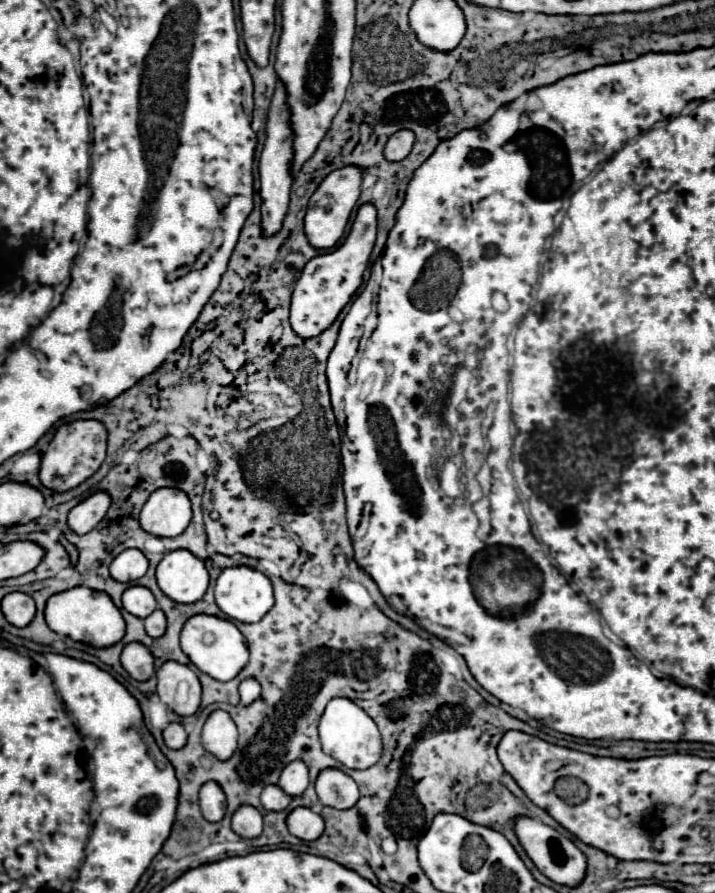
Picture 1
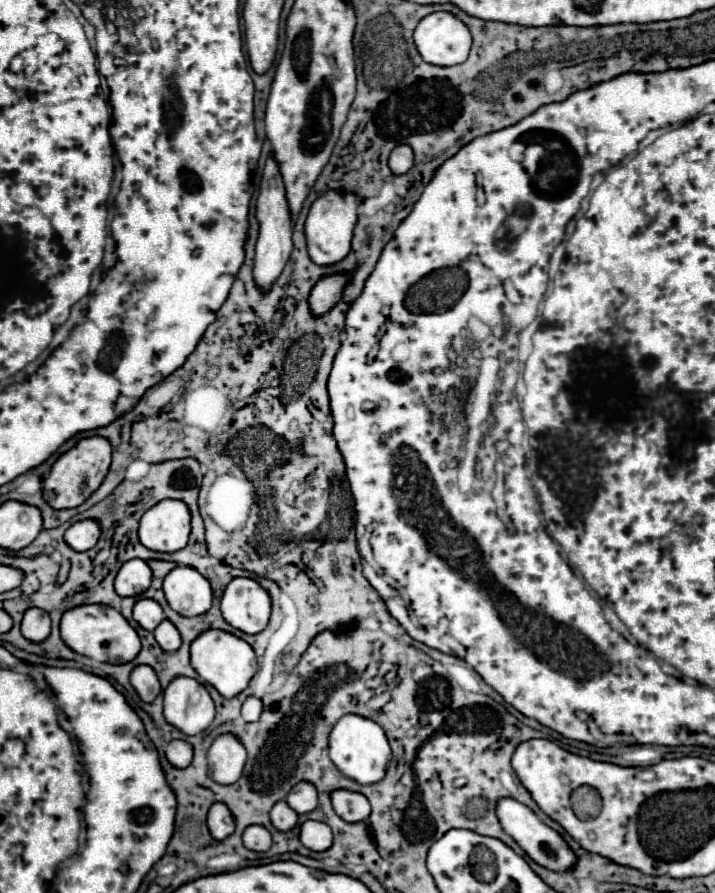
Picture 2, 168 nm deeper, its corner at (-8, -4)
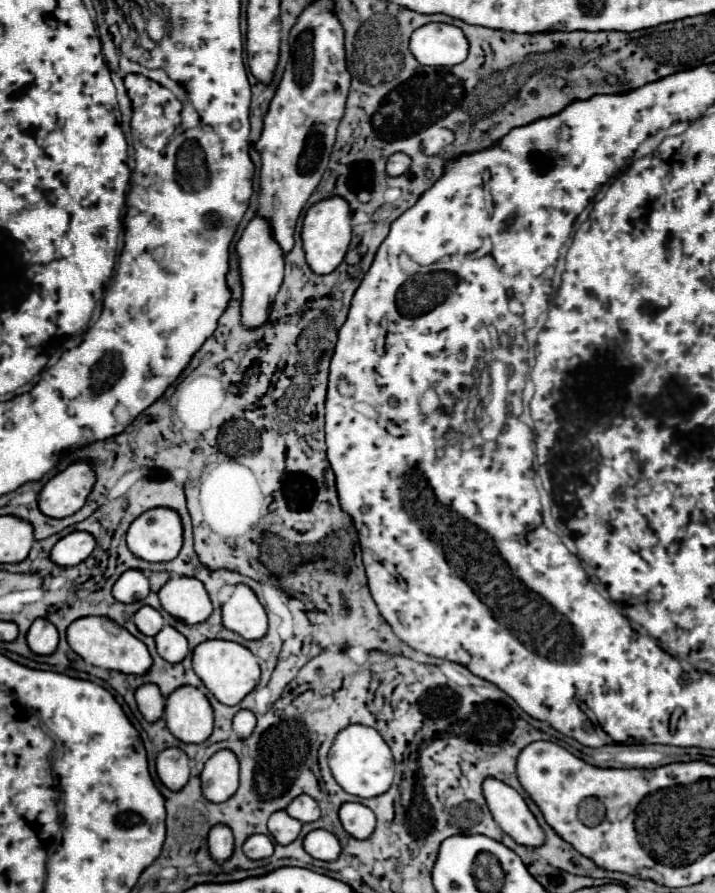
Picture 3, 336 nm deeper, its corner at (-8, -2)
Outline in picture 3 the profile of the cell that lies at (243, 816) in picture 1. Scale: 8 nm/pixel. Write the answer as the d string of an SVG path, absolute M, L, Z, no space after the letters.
M251 835L243 843L243 851L249 859L265 859L273 853L273 841L267 835Z

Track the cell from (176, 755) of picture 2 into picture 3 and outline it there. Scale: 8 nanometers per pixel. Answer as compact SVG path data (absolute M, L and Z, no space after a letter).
M179 747L163 749L157 757L157 775L171 789L179 791L189 779L189 757Z

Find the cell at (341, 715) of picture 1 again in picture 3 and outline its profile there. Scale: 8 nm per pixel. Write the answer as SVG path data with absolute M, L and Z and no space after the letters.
M349 725L341 729L329 751L329 767L335 781L351 795L375 797L385 793L393 783L393 755L385 739L373 727Z

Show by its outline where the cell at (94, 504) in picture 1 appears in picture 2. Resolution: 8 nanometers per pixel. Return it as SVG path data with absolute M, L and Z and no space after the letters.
M79 521L65 531L65 543L73 551L81 553L81 551L89 551L99 541L99 535L101 529L97 529L97 521Z

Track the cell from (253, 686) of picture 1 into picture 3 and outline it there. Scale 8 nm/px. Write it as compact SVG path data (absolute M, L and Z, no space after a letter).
M241 709L237 715L235 715L235 719L233 719L233 731L239 735L239 737L249 737L251 733L253 733L253 729L255 729L255 715L253 715L253 711L249 711L249 709Z

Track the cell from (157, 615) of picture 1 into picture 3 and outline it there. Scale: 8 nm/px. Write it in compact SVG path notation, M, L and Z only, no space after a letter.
M165 625L157 635L155 635L155 641L157 641L157 653L167 659L169 663L179 663L189 647L187 647L187 639L185 635L181 635L177 629Z

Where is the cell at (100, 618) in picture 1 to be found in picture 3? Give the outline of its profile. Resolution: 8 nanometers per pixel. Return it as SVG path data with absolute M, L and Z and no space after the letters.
M85 617L85 619L75 619L69 625L67 631L67 643L73 647L77 655L81 655L87 663L105 667L105 669L115 669L121 673L135 673L141 675L151 667L151 655L145 647L143 641L133 637L125 627L113 623L111 619L105 617Z

